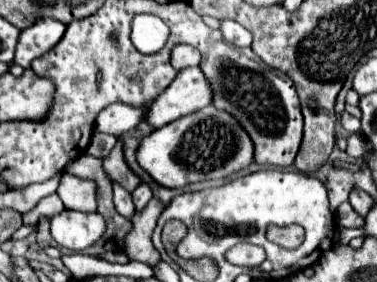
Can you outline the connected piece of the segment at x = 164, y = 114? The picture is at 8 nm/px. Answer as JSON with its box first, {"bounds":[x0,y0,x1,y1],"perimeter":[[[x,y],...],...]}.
{"bounds":[144,67,212,129],"perimeter":[[[188,67],[178,71],[176,79],[146,107],[144,121],[154,129],[176,121],[188,113],[194,113],[212,101],[212,91],[200,67]]]}

